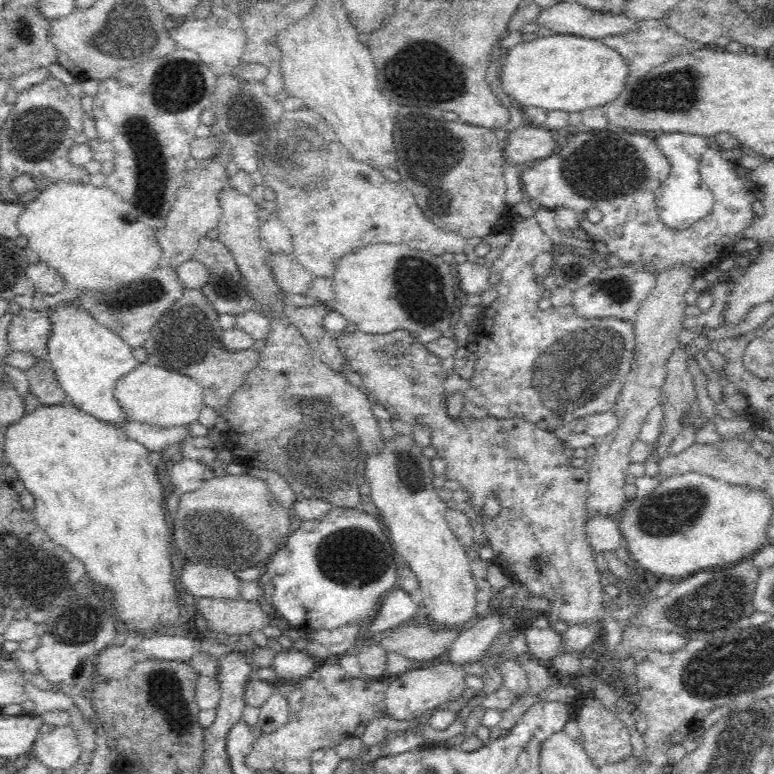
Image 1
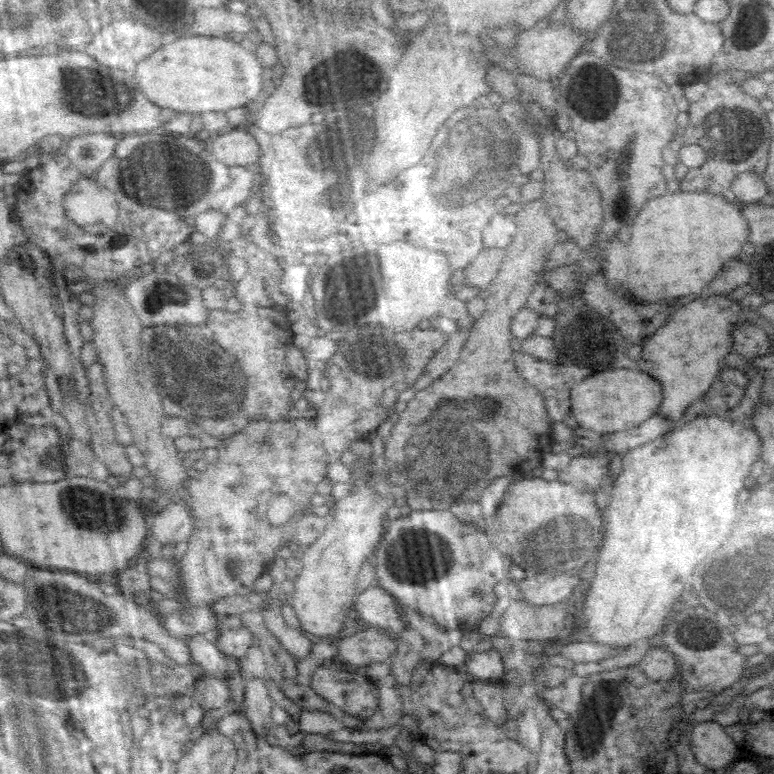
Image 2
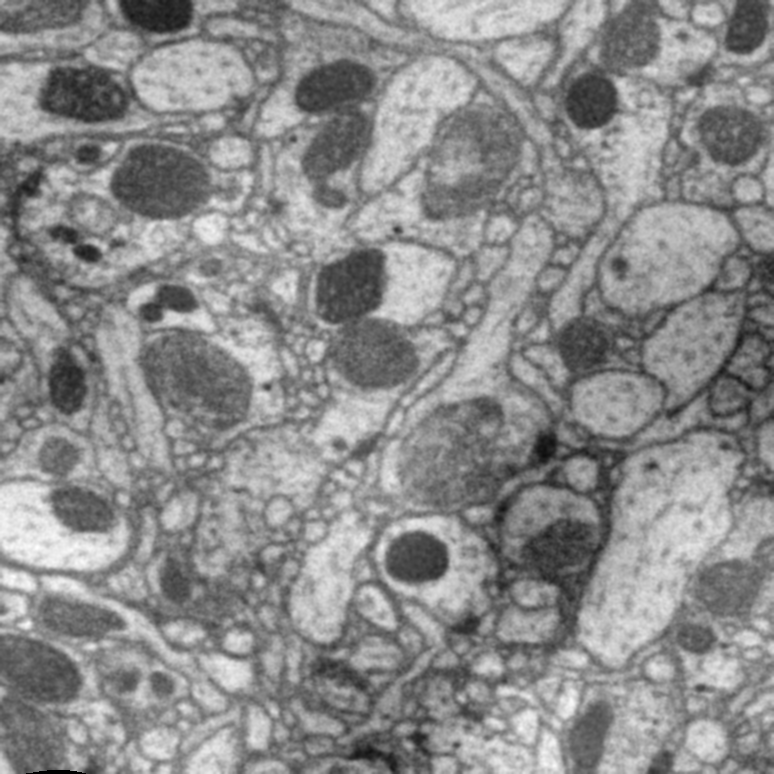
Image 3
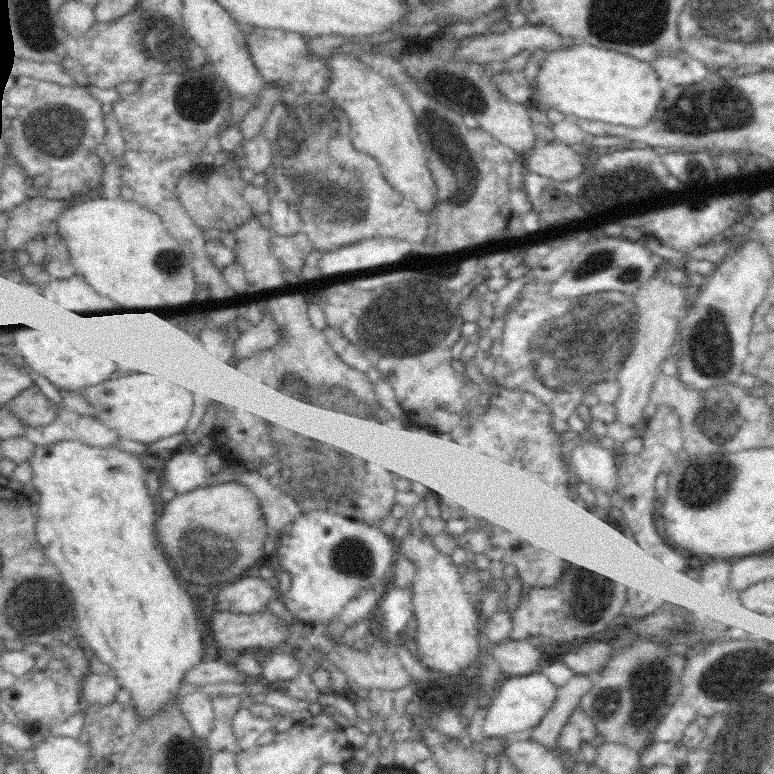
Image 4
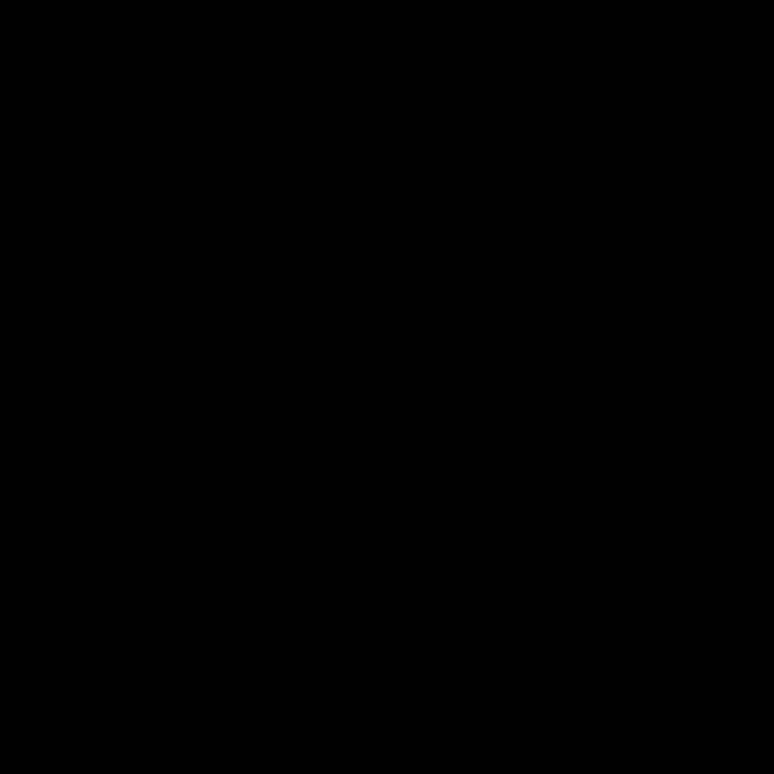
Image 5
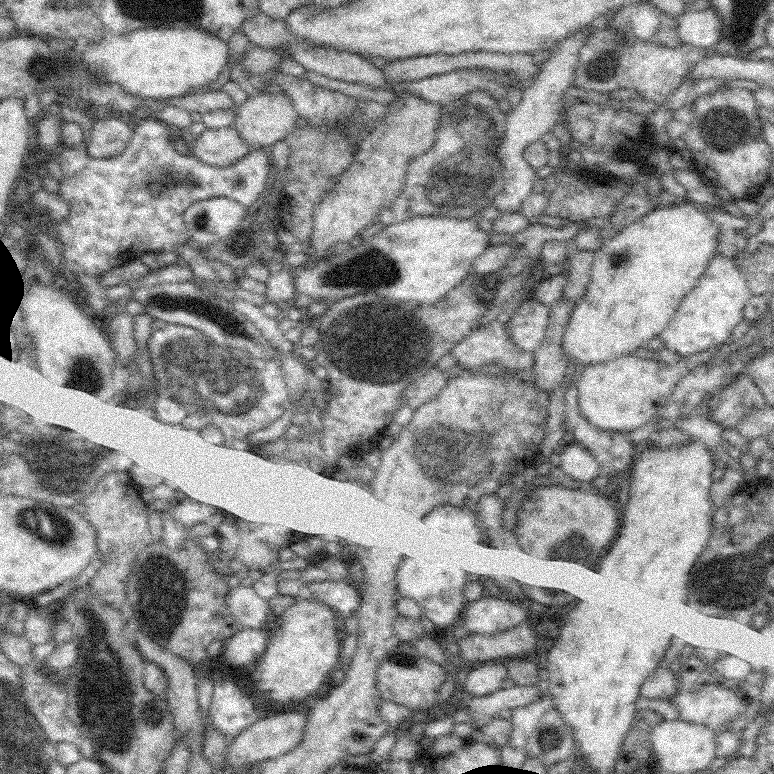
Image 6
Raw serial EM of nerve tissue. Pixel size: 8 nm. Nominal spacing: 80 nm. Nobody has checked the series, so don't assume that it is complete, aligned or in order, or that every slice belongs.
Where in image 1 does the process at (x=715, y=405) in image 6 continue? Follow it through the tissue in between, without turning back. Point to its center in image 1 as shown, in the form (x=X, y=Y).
(x=43, y=383)

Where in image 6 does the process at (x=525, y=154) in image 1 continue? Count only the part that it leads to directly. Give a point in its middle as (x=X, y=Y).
(x=224, y=147)

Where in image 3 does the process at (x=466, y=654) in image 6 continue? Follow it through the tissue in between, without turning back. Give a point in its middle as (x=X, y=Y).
(x=535, y=626)

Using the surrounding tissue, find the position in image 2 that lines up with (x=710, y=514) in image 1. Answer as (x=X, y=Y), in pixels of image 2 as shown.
(x=63, y=514)

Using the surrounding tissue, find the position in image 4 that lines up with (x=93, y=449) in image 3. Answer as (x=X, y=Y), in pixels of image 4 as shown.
(x=687, y=415)

